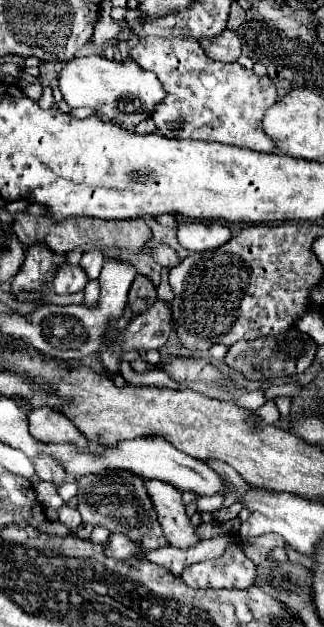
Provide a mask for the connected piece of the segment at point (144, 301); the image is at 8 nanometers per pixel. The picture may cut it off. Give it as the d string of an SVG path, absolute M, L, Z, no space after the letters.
M137 275L137 279L129 289L129 305L133 309L133 315L139 315L155 301L157 301L157 287L153 285L153 281L145 275Z

